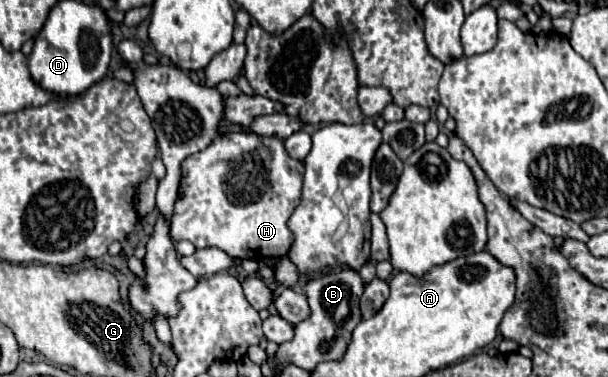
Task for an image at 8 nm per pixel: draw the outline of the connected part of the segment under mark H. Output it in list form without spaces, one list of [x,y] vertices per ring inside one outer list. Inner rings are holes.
[[[225,134],[215,138],[205,150],[189,156],[183,162],[181,190],[183,198],[177,200],[171,224],[171,238],[175,242],[189,240],[195,248],[219,248],[231,258],[283,258],[289,254],[295,238],[287,220],[301,202],[305,164],[287,154],[281,138],[261,138],[257,134]]]

